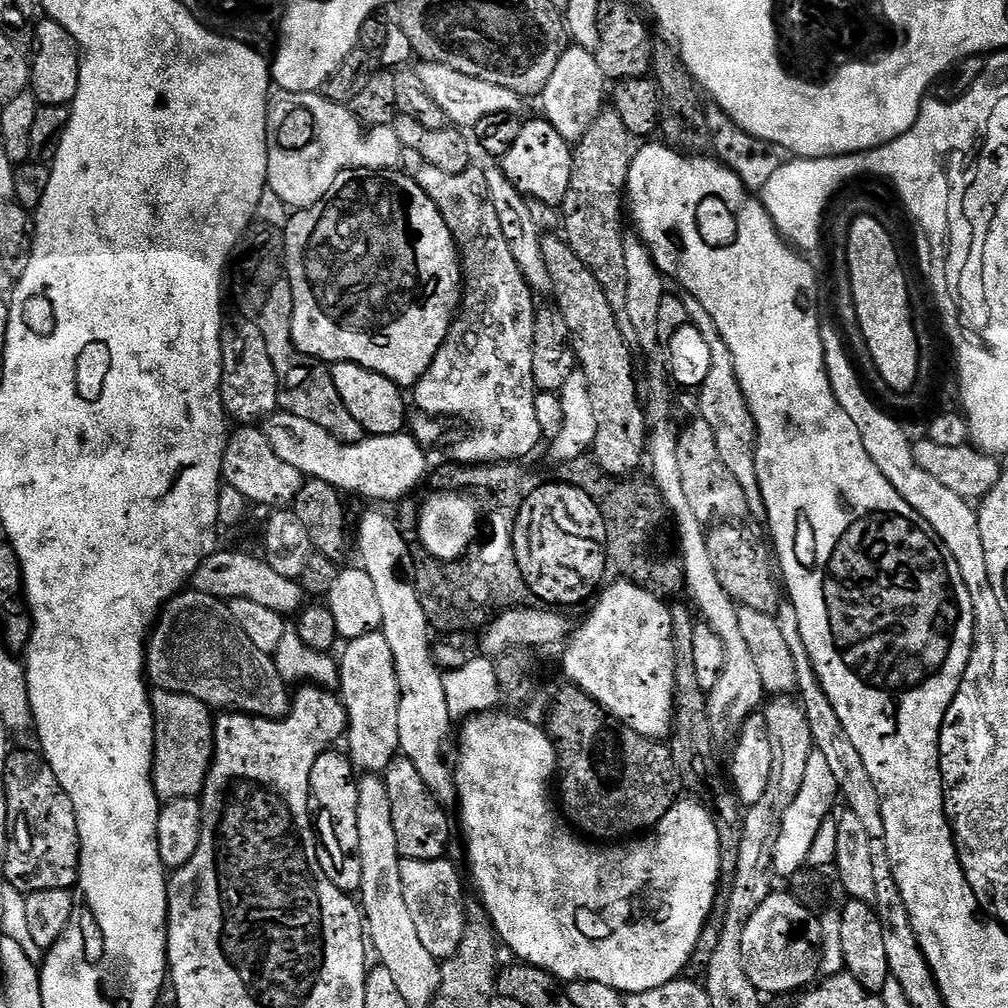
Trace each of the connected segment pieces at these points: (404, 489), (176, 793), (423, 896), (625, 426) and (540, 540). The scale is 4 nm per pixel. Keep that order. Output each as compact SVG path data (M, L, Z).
M273 414L263 421L262 431L266 442L270 442L270 450L282 459L282 462L302 473L307 479L324 481L339 492L358 494L370 500L394 502L408 495L426 474L428 462L425 449L417 443L407 431L395 432L389 436L368 436L356 444L343 444L335 440L322 426L314 426L314 422L306 422L306 418L294 418L287 414Z
M177 692L151 693L152 713L156 719L156 741L152 755L152 785L156 797L161 802L177 800L178 798L196 798L204 790L204 783L212 765L212 756L216 753L216 730L214 727L214 712L207 704L198 702L198 698L190 698Z
M401 859L402 894L406 898L406 906L410 909L410 918L418 929L418 939L437 962L451 958L458 950L458 942L462 942L464 922L466 919L466 895L460 885L460 876L451 864L451 859L418 862Z
M560 234L541 235L542 258L550 270L551 295L556 296L554 307L566 318L579 371L584 372L589 384L590 405L594 412L597 433L590 449L596 465L609 478L628 478L646 460L649 437L646 408L640 405L636 389L636 368L632 365L632 350L620 329L618 314L602 290L602 282L594 278L590 266L574 254L567 239Z
M563 482L543 483L526 498L514 518L511 529L516 562L525 587L539 603L563 608L595 595L605 574L605 520L584 490Z

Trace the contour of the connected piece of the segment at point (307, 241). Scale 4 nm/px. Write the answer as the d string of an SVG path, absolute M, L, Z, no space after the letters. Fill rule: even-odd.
M351 168L342 170L338 178L326 190L326 194L317 204L309 208L293 211L288 217L288 225L284 233L284 263L286 279L294 290L294 326L292 337L294 346L302 354L313 356L315 360L327 362L329 365L350 362L363 368L374 370L390 382L397 384L401 390L415 389L416 383L430 370L430 362L438 354L442 342L448 337L452 322L462 303L462 265L455 240L453 240L438 206L403 170L391 168Z

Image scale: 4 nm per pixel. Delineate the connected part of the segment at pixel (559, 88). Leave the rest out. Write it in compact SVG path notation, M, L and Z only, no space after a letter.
M570 46L562 54L562 58L558 58L558 66L554 69L554 74L550 74L550 82L546 82L544 91L538 97L538 103L544 107L543 119L548 120L550 126L554 126L554 130L558 130L558 134L562 134L562 138L566 138L570 142L580 140L582 134L586 134L586 130L590 130L590 126L594 126L594 118L598 118L598 114L603 112L606 107L606 88L604 92L604 87L606 87L606 81L596 61L595 52L587 52L584 49Z

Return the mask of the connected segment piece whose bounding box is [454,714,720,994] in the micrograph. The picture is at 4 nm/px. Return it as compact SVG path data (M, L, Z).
M481 714L471 716L463 721L460 732L460 757L454 760L456 777L456 799L460 808L460 828L464 831L464 840L468 843L468 864L472 867L472 880L476 883L478 899L488 911L492 925L496 927L499 943L516 955L517 961L531 964L556 977L561 982L585 980L586 982L602 982L602 986L610 986L615 992L631 994L658 990L666 986L666 982L677 979L685 971L698 946L699 936L707 924L715 904L715 896L719 886L720 860L719 838L712 821L711 813L703 808L696 798L681 798L675 806L657 822L656 827L639 838L627 842L616 842L611 846L601 846L581 838L563 819L556 820L556 812L552 809L552 800L548 797L548 783L553 783L558 772L556 763L556 747L552 744L547 731L528 720L519 720L516 716L496 716L497 714Z

